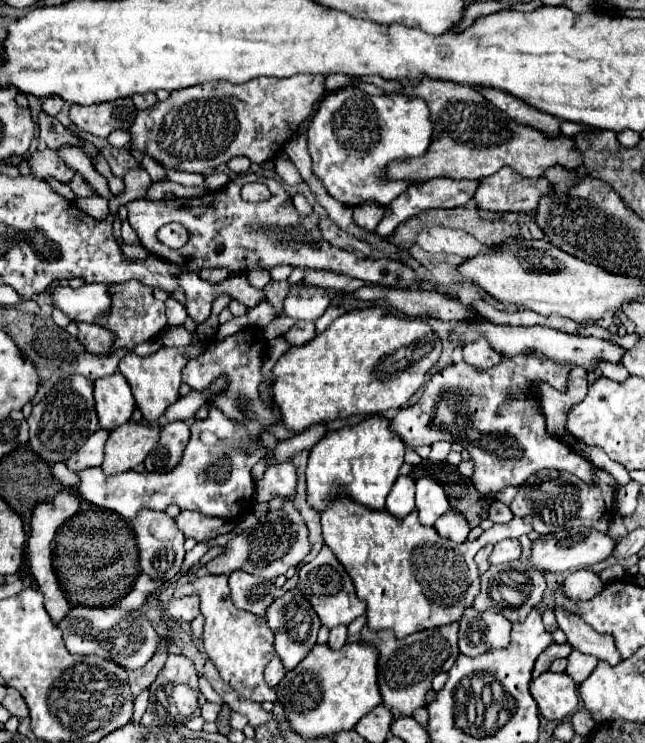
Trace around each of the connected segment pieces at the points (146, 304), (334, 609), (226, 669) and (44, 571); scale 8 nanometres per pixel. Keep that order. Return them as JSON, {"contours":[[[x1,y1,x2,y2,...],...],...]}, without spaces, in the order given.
{"contours":[[[125,281,125,283,115,283,113,285,113,311,101,319,101,323,95,323,115,335,113,345,107,355,115,353,117,349,133,349,139,343,145,343,153,337,157,337,165,327,167,327,167,317,165,317,165,303,157,301,153,297,153,287,145,287,143,283,137,281]],[[324,545,323,549,311,563,301,567,297,587,301,589,301,593,305,593,305,597,309,599,309,603,317,611,321,623,327,625,329,629,333,629,337,625,349,625,359,615,365,615,367,607,365,607,365,603,361,599,357,599,355,587,353,587,347,571,343,569,343,565,335,559,329,547]],[[225,575,197,577,191,583,175,587,173,597,183,597,185,593,197,593,201,597,201,613,205,617,203,643,215,667,219,669,223,681,229,683,235,691,239,691,247,699,253,699,257,703,265,703,265,701,275,703,277,695,263,679,265,665,271,661,271,657,275,657,273,631,269,631,265,619,253,613,241,611,233,605]],[[63,489,59,491,53,499,45,501,45,503,37,503,37,507,33,509,33,519,31,519,31,535,29,535,29,543,27,543,27,559,29,559,29,565,31,565,31,573,33,577,37,579,37,585,41,589,41,593,45,595,45,609,47,613,51,615,53,623,59,623,67,611,69,611,69,601,65,599,59,583,57,583,57,577,55,577,55,571,53,571,53,565,51,565,51,541,55,537,55,531,63,525,65,519,73,517,81,507,81,501,77,495,73,495,71,491]]]}

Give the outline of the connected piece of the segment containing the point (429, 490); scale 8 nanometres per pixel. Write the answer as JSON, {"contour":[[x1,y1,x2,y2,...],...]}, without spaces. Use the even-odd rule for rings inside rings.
{"contour":[[431,477,417,479,417,509,423,525,433,525,443,513,449,511,449,499,443,487]]}

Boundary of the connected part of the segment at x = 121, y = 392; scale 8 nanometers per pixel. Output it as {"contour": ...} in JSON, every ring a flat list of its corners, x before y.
{"contour":[[119,371,95,381,95,409,99,425,107,431,129,421,135,409,135,399,127,379]]}

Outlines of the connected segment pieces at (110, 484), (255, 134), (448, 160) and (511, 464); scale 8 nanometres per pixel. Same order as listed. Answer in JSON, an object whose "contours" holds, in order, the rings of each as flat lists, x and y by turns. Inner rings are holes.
{"contours":[[[247,327,221,341,213,339,197,359,191,359,183,367,183,383,187,383,195,391,211,389,217,379,227,379,227,385,209,395,209,417,191,423,191,439,175,471,123,471,121,475,103,475,101,467,83,469,79,471,81,481,75,487,77,493,85,501,103,509,117,511,125,519,135,517,143,507,165,511,169,505,213,517,237,519,237,511,245,509,255,491,251,467,265,455,265,447,261,445,259,435,265,433,271,425,281,423,277,407,273,403,265,403,259,393,259,385,267,383,271,387,275,383,273,373,265,375,261,371,265,347,267,341,263,333,259,329],[225,413,231,413,231,417,227,417]],[[291,75,291,77,285,77,285,79,255,77,255,79,251,79,251,81,247,81,247,83,241,83,241,85,233,85,233,83,201,83,201,87,187,87,185,91,173,91,167,101,157,101,151,109,145,109,145,111,139,111,139,113,137,113,137,119,135,119,133,127,129,129,129,133,133,135,131,145,133,145,133,147,139,147,139,151,149,153,157,163,161,163,161,165,165,165,165,167,179,169,179,171,187,171,187,173,209,175,209,173,213,173,215,169,219,169,221,165,225,165,229,159,233,159,233,157,247,157,251,163,259,165,259,163,265,163,265,161,273,159,273,157,285,147,285,143,295,135,297,127,311,115,313,105,325,95,323,81,325,81,323,75]],[[421,79,421,83,413,87,413,95,423,97,431,109,431,119,435,125,433,143,423,157,389,163,389,179,481,179,497,173,505,165,515,169,523,177,541,177,553,165,561,165,565,169,579,169,583,163,581,151,577,151,571,137,565,137,563,133,551,137,539,133,529,125,515,123,495,105,487,103,487,99,479,95,473,87,465,87,461,83,447,83,443,79]],[[503,355,501,363,491,369,477,369,473,365,467,365,465,361,447,365,431,377,431,381,425,385,425,395,421,395,421,399,413,407,401,409,391,419,391,427,407,447,431,446,432,443,447,439,451,443,461,443,471,453,471,461,475,463,475,473,471,479,475,489,483,495,497,493,505,487,519,487,525,479,529,479,529,475,539,469,569,471,583,481,591,481,593,463,577,455,577,451,565,445,557,435,549,435,549,431,545,429,545,415,539,405,539,385,549,383,557,391,567,391,569,371,569,367,557,367,551,359,537,359,537,355,515,355,513,359]]]}

